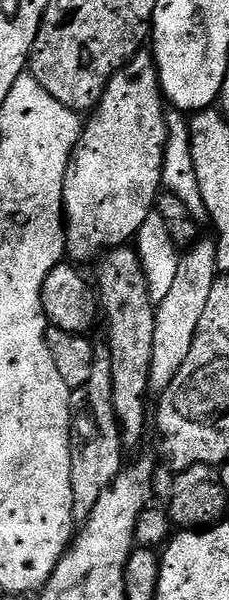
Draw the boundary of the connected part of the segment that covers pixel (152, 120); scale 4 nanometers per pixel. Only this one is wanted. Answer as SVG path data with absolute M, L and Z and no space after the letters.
M140 52L112 76L102 99L89 115L90 122L88 118L83 125L66 169L62 213L66 252L75 263L93 263L115 246L127 245L155 209L163 189L166 112L154 55Z

